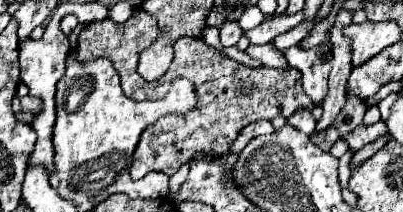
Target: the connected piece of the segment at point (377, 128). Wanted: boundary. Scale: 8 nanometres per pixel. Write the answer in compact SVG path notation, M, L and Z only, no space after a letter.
M379 121L375 125L359 125L357 129L353 129L353 133L345 133L345 137L341 139L345 139L351 149L361 149L385 133L387 133L387 127L383 121Z

